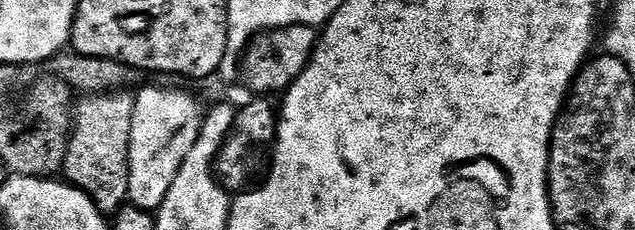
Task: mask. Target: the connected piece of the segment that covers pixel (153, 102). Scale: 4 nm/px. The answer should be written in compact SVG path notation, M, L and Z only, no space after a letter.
M145 89L136 94L131 119L131 151L129 152L129 201L141 209L156 211L167 199L175 175L187 159L187 151L195 147L201 133L203 109L189 93L181 89Z

